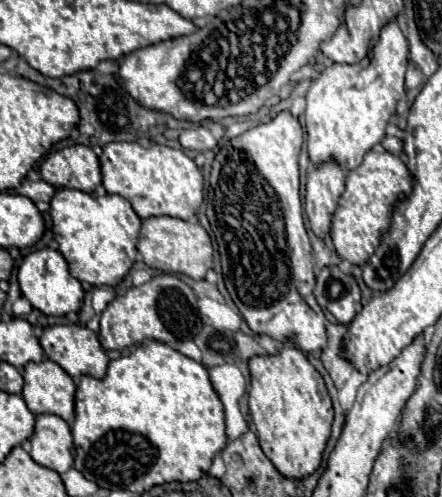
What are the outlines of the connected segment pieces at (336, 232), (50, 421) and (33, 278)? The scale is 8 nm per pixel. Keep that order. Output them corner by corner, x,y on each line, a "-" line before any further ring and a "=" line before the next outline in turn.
368,151
364,155
364,161
348,171
346,175
346,189
340,195
338,207
332,215
332,227
330,227
330,241
338,253
338,257
362,265
368,261
368,257
374,253
374,249
380,243
380,233
390,225
390,213
392,203
400,197
406,197
412,189
412,179
402,163
400,157
394,153
376,153
=
52,413
36,415
34,433
28,439
30,457
58,473
64,473
72,467
74,461
74,443
68,423
=
38,249
28,253
18,267
18,285
32,307
46,315
66,315
68,311
78,311
84,301
84,289
80,281
68,273
68,263
56,249

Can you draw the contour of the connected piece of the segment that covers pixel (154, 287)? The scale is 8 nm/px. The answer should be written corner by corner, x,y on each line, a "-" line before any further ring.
158,273
148,283
140,285
140,287
132,287
124,295
118,295
114,301
108,303
108,307
100,315
98,339
100,339
100,345
104,349
126,349
126,347
130,347
130,345
134,345
142,339
156,339
156,341
162,341
162,343
176,345
184,339
192,339
194,335
198,335
200,329
202,329
202,323
200,323
200,317
198,317
198,305
196,305
194,291
184,281
180,281
178,277

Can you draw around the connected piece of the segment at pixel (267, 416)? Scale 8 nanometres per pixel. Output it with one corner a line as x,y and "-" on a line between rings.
294,339
284,341
282,349
274,355
252,357
248,369
248,407
262,451
282,475
296,479
308,477
320,465
334,419
332,401
322,375
298,349

